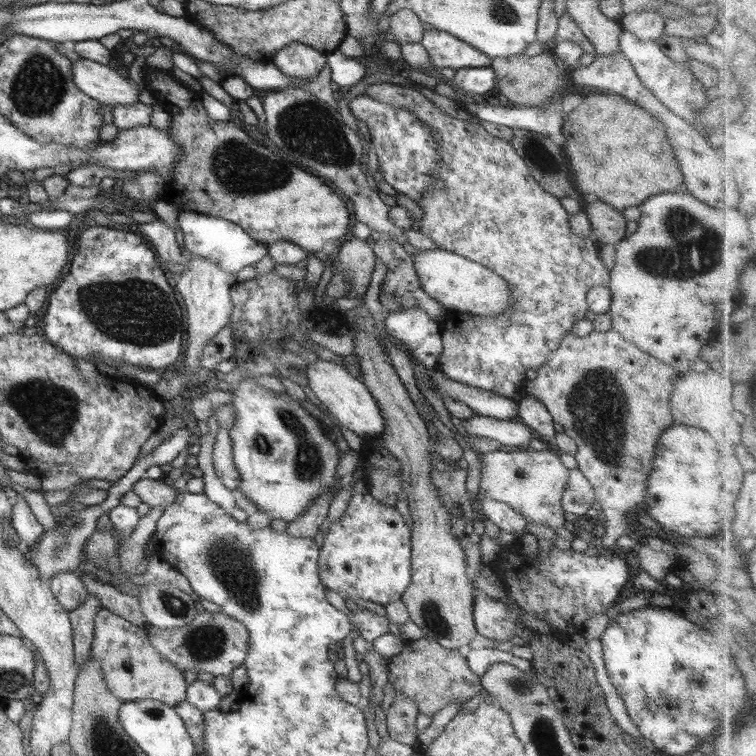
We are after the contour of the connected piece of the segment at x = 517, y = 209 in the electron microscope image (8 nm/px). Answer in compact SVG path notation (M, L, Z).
M376 82L376 84L370 84L370 86L366 88L365 95L370 99L382 101L382 103L394 105L396 107L406 107L406 109L410 109L422 123L428 125L428 127L432 127L431 133L437 141L439 155L439 166L436 167L436 169L438 169L438 180L434 180L434 184L432 184L430 188L424 190L422 200L418 200L417 202L420 208L422 208L422 218L416 222L415 228L426 234L428 238L434 240L438 248L453 253L455 252L460 256L465 256L468 260L473 260L496 272L496 274L500 275L500 277L506 281L506 285L510 287L511 306L507 309L506 313L500 316L476 316L470 313L460 313L459 311L448 312L446 317L441 321L440 335L442 335L442 354L438 356L438 362L436 362L435 368L444 372L448 378L456 380L456 382L512 399L513 394L516 394L518 389L521 388L521 384L526 382L526 370L528 368L536 369L542 367L542 365L548 361L548 358L550 358L550 353L558 348L558 345L562 342L562 337L573 328L574 323L585 318L584 315L589 310L586 295L590 288L596 285L608 286L608 281L610 281L610 270L606 268L600 256L600 244L592 241L590 238L582 238L582 236L578 236L570 230L570 221L568 221L569 214L564 207L562 207L560 199L546 192L546 189L538 184L538 181L531 175L525 161L516 153L515 148L510 145L509 141L492 136L480 124L480 120L476 117L465 114L461 109L459 109L455 115L446 114L446 112L442 111L431 100L425 98L418 90L390 84L390 82Z

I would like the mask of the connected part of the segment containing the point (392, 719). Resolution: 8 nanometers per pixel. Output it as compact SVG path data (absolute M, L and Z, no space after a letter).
M396 691L396 696L386 714L387 729L389 737L402 744L413 746L417 743L419 730L416 726L418 705L414 699L400 691Z

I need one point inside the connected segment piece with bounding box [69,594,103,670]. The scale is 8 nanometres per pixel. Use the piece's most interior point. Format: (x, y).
(82, 618)

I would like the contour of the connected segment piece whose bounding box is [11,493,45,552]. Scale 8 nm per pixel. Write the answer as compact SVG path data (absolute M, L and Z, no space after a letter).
M12 494L14 497L14 507L12 508L11 526L20 540L20 550L26 552L27 548L32 548L40 542L44 534L44 528L32 514L29 505L23 500L21 494Z

